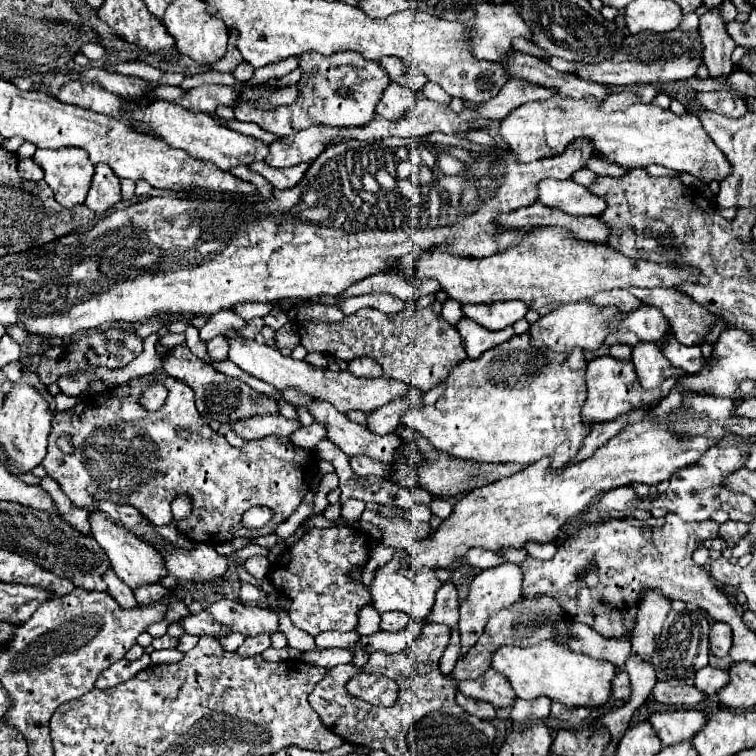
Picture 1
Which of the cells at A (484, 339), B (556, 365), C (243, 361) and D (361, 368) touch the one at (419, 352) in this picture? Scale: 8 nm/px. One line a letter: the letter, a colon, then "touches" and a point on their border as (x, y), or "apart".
A: touches (461, 342)
B: touches (453, 366)
C: touches (403, 383)
D: touches (369, 357)

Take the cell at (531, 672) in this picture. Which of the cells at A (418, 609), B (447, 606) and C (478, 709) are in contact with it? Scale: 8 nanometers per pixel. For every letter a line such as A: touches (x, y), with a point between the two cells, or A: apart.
A: apart
B: apart
C: apart

